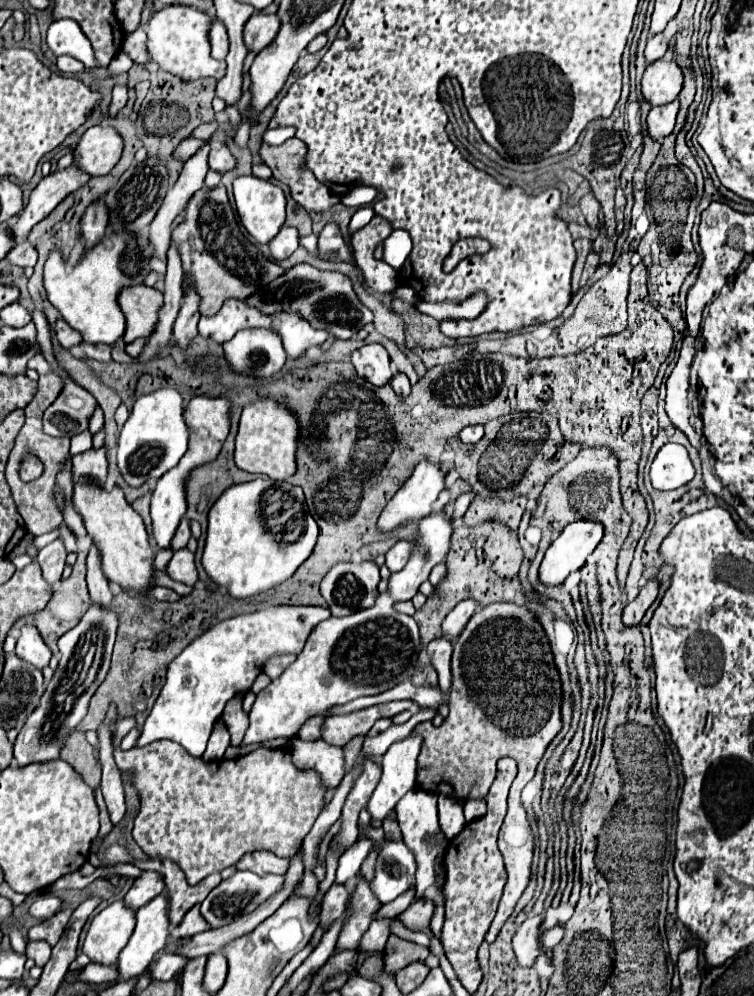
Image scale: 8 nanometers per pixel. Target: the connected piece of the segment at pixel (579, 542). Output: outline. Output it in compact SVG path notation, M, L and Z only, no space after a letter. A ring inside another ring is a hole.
M576 520L568 524L550 544L540 566L540 580L548 586L562 584L570 572L584 566L602 536L604 526L600 526L598 520Z

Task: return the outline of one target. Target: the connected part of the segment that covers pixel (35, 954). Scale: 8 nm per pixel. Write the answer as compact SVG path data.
M30 942L28 950L26 950L26 956L32 958L36 962L36 966L44 966L50 960L50 950L52 948L44 942Z

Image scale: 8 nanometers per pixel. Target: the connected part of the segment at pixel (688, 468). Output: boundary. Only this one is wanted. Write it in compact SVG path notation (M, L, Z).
M664 444L650 468L652 486L656 490L676 490L694 478L694 466L688 452L680 444Z

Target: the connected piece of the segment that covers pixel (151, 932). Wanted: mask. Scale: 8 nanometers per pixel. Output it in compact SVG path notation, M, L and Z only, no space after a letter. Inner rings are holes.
M162 892L146 906L136 910L136 930L118 958L120 976L124 980L130 980L144 974L154 956L166 946L168 934L168 898Z

